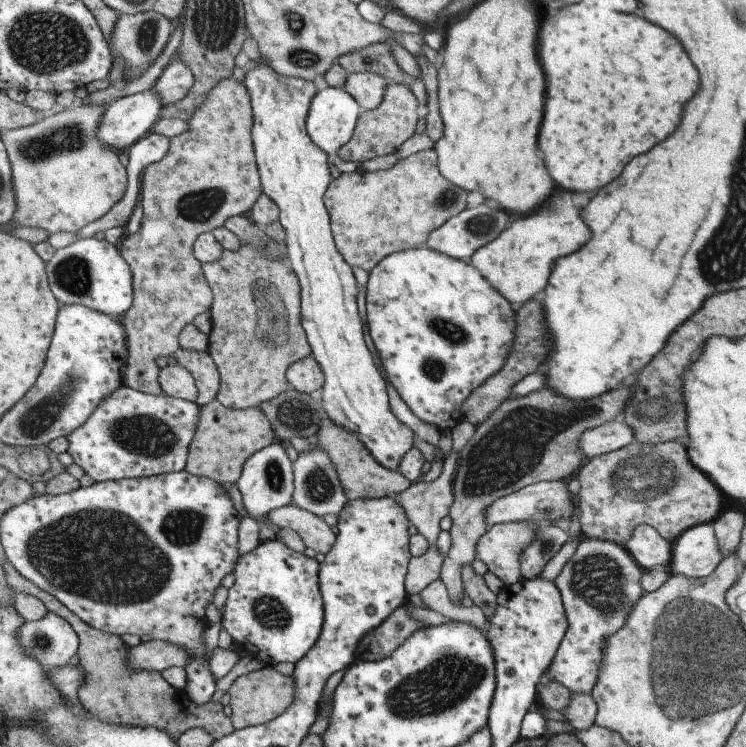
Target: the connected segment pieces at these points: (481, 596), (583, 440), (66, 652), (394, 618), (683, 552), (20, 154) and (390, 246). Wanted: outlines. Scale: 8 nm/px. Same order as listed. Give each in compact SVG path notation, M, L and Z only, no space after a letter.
M470 564L462 570L462 579L466 587L466 594L472 598L475 605L485 611L488 620L491 620L498 605L498 593L491 592L485 578L477 574Z
M620 418L600 427L588 430L580 438L580 447L587 460L605 452L613 452L636 442L634 428Z
M49 611L36 621L25 620L18 634L22 646L47 670L77 662L78 632L66 618L55 612Z
M406 603L399 607L377 629L367 633L356 650L357 660L382 661L389 658L407 639L423 628L423 624L417 622Z
M712 523L684 530L673 546L674 554L669 568L672 574L687 578L710 575L723 558Z
M74 103L67 109L61 109L54 113L47 113L47 115L37 123L29 125L28 127L21 127L20 129L13 129L1 133L3 140L6 142L8 153L10 154L10 161L14 174L14 189L16 198L18 199L18 209L15 215L15 221L18 222L18 226L44 228L45 230L48 230L51 235L60 232L77 233L82 231L87 225L93 224L95 221L107 216L110 210L125 198L127 184L129 184L129 182L127 182L127 172L129 171L129 168L121 164L121 158L119 158L117 152L113 152L111 147L106 147L102 143L102 140L98 138L98 128L101 127L102 124L105 106L106 104L100 107L81 107L77 103Z
M435 148L399 159L390 169L372 172L358 169L342 173L330 184L327 192L326 205L330 210L338 249L343 250L343 256L351 266L359 266L368 273L390 254L427 245L434 230L467 208L467 192L443 176Z

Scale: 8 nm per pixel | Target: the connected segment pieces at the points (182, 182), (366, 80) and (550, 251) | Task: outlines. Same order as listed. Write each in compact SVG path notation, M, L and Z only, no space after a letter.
M225 79L208 94L208 99L188 121L188 131L172 138L165 158L143 170L140 200L143 217L140 228L136 233L125 233L118 243L123 258L126 258L134 271L134 305L123 317L124 326L127 327L127 342L130 342L131 347L131 358L124 374L124 384L128 387L152 395L163 394L157 358L171 358L174 355L176 362L185 364L197 378L200 405L209 404L218 396L222 376L215 358L208 351L188 352L180 343L180 336L195 318L210 312L214 303L214 291L205 278L203 263L195 256L195 241L203 233L223 227L227 218L250 215L264 193L252 136L254 120L254 107L245 82Z
M353 73L348 75L345 89L351 93L363 110L373 110L384 100L384 94L390 82L377 73Z
M563 190L551 202L539 206L537 214L517 218L495 242L480 248L469 261L513 304L525 304L547 288L557 258L577 252L591 238L593 232L575 204L575 194Z

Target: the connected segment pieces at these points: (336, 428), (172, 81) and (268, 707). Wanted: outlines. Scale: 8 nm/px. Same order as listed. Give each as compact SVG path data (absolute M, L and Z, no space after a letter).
M329 416L322 420L316 440L322 444L322 448L332 458L338 470L339 480L350 500L393 497L413 485L410 478L407 478L401 471L384 467L365 446L357 433L344 429Z
M179 56L160 75L153 90L162 96L165 106L182 101L196 83L193 71Z
M272 666L238 676L228 690L232 722L236 730L264 725L281 716L296 701L296 682L293 675L285 676Z

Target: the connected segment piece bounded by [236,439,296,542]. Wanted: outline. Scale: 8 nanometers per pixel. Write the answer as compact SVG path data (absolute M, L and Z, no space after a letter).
M277 439L271 446L255 453L246 462L242 470L242 477L236 483L242 495L245 510L259 524L260 542L273 540L276 536L275 532L269 530L262 523L265 515L269 514L272 510L294 504L294 492L296 489L294 462L285 448L286 444Z

